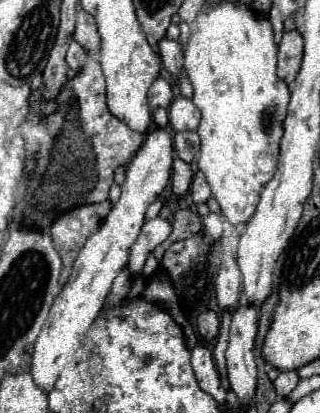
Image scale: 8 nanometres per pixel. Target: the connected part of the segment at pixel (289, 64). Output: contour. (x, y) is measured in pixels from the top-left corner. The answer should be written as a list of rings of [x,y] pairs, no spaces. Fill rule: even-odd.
[[[284,32],[282,42],[278,46],[278,78],[286,84],[294,82],[302,64],[304,42],[300,32]]]

